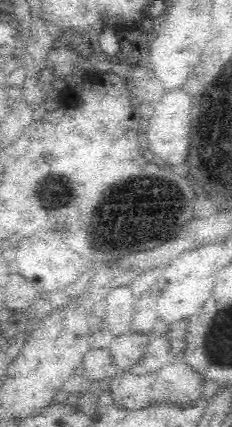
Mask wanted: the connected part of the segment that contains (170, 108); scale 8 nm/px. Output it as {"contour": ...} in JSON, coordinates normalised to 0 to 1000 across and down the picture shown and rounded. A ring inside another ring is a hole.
{"contour":[[[789,208],[737,211],[685,241],[664,244],[668,265],[621,283],[616,293],[616,335],[642,340],[625,344],[642,368],[668,377],[703,377],[720,386],[763,386],[789,382],[806,368],[815,349],[815,279],[828,265],[828,241]],[[642,326],[642,335],[634,335]],[[668,358],[668,363],[659,363]]]}

